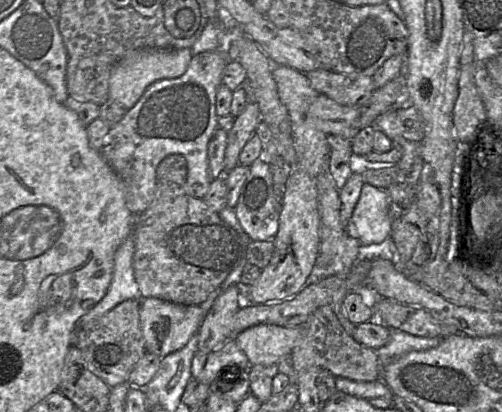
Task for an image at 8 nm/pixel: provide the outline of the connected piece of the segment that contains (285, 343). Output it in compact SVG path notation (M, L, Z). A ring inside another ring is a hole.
M259 324L237 333L234 338L251 366L263 365L274 369L283 356L291 354L303 336L302 325Z

